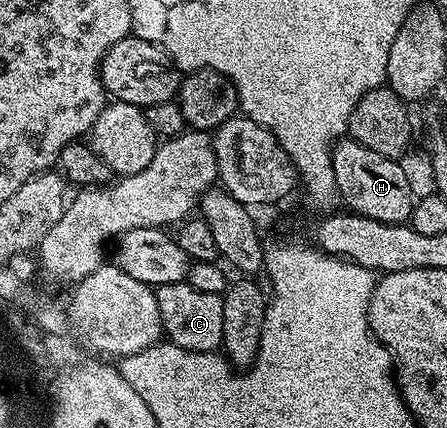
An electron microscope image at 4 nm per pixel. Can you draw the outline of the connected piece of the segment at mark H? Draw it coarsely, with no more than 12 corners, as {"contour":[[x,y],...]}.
{"contour":[[352,139],[333,147],[336,196],[379,223],[408,222],[400,160]]}

